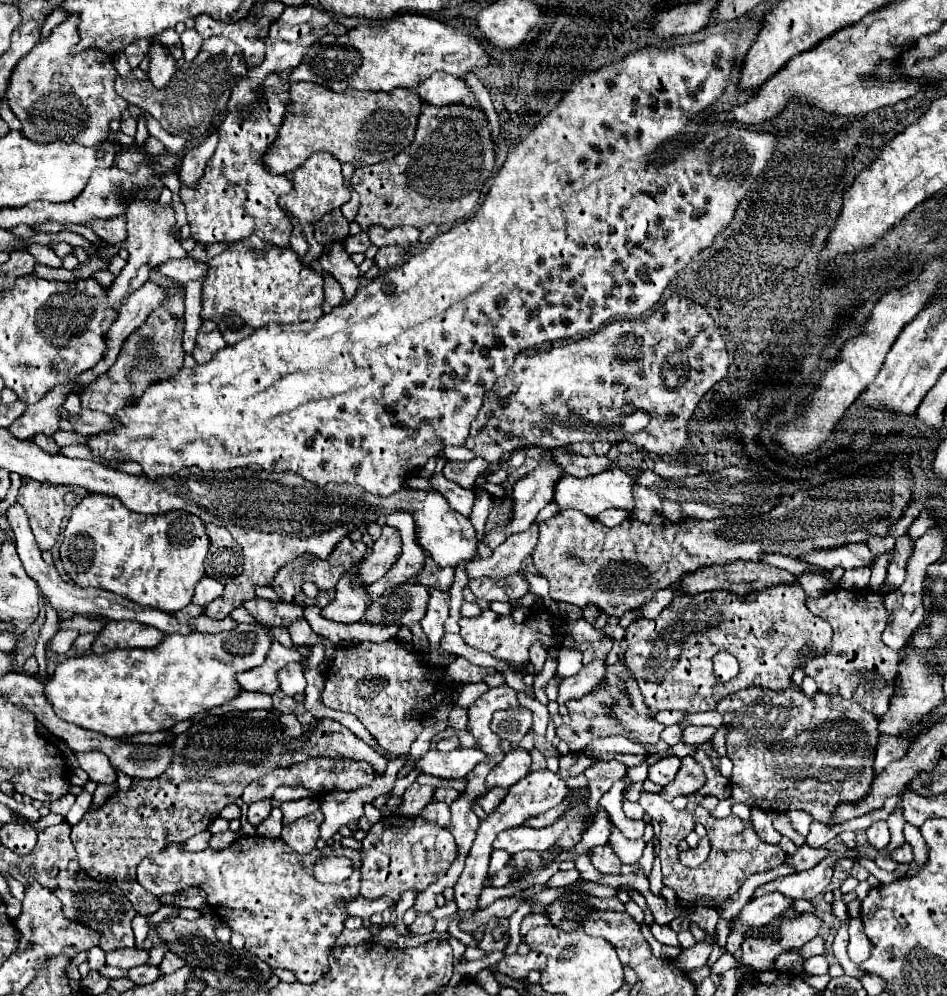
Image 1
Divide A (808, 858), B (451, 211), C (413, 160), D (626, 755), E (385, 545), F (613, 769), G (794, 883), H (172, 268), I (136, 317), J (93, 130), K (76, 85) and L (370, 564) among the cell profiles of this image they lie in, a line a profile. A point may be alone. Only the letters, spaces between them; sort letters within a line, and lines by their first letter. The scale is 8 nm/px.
A
B C
D
E L
F
G
H
I
J K

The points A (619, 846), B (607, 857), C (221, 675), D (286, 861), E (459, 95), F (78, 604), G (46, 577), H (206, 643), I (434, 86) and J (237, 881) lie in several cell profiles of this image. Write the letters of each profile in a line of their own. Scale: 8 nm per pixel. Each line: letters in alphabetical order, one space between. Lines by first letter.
A
B
C H
D J
E I
F G

